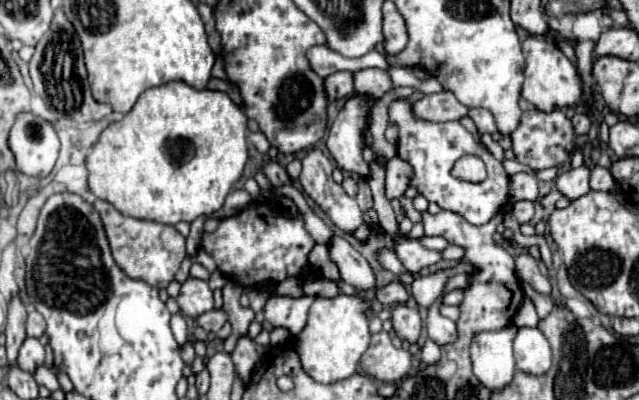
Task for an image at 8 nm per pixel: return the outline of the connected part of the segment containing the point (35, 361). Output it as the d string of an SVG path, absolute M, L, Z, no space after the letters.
M27 337L19 349L17 365L27 373L35 373L35 369L41 367L43 361L45 361L45 347L39 343L39 339Z

